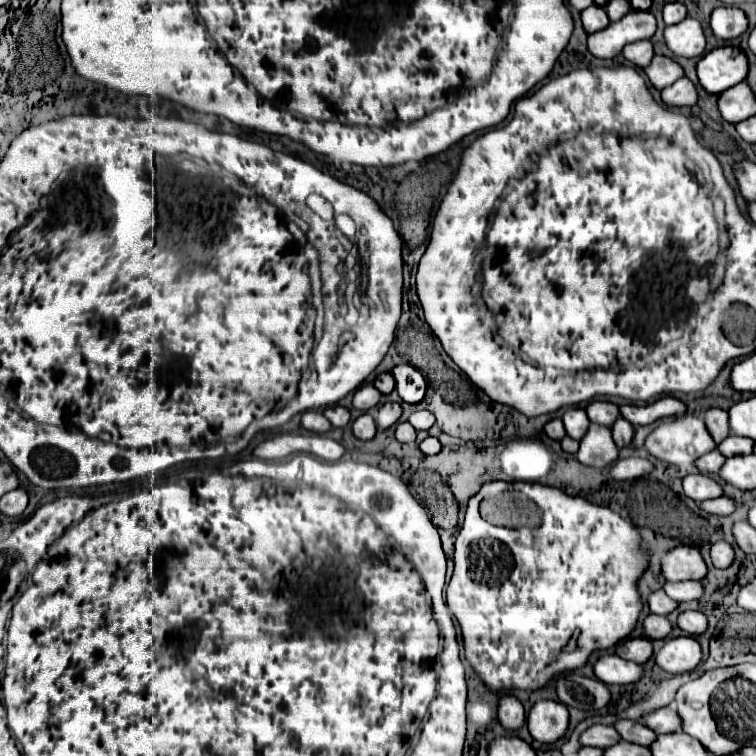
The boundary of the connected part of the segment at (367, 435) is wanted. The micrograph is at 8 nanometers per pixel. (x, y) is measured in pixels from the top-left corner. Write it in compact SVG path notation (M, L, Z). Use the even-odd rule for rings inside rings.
M367 413L361 415L361 417L357 417L353 421L353 433L355 433L357 439L363 439L363 441L373 439L375 437L375 431L377 431L377 425L375 425L373 417L367 415Z

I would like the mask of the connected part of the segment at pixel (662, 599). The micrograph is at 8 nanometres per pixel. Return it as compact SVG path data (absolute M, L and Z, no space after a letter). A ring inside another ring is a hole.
M663 589L653 591L653 593L649 595L647 603L649 603L651 613L655 613L655 615L669 615L669 613L677 607L677 601L669 599L669 597L663 593Z

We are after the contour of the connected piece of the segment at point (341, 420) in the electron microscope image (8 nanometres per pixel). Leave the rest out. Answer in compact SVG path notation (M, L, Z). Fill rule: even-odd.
M331 405L331 407L327 407L327 409L323 411L323 415L331 421L333 427L345 427L345 425L349 423L349 419L351 419L349 411L347 411L345 407L341 407L341 405Z

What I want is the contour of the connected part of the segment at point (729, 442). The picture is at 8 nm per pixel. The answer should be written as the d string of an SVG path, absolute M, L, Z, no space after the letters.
M729 435L725 437L725 441L717 443L717 451L725 457L735 457L735 455L747 455L753 451L753 443L747 437L739 437L739 435Z

